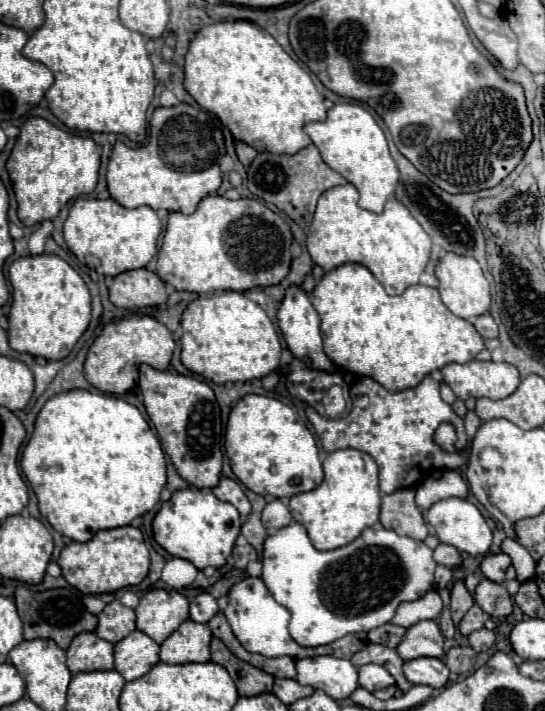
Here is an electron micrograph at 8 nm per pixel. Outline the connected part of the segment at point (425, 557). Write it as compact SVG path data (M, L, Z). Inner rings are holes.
M298 522L284 526L274 536L264 540L262 552L262 580L274 596L274 600L292 612L290 636L302 646L330 644L350 632L370 632L392 620L400 602L412 602L422 598L428 588L434 588L432 550L410 536L398 536L386 528L366 528L354 542L336 550L316 550L306 534L306 528Z

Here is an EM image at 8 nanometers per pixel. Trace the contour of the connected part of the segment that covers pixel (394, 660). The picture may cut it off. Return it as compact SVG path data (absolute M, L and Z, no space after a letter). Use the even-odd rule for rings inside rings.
M366 644L366 650L360 650L358 654L352 656L352 664L356 668L360 668L364 664L370 664L370 662L384 666L394 676L394 680L396 680L396 684L402 692L410 690L412 684L402 674L404 660L398 656L398 652L394 648L388 648L388 646L382 646L382 644Z

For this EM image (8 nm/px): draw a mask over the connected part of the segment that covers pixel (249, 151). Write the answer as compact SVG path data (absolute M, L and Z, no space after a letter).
M236 142L236 154L244 166L248 166L256 158L256 150L246 142Z

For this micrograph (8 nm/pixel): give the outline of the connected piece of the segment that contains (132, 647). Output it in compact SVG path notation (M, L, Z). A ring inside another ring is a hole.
M134 630L126 638L114 644L114 668L124 680L142 678L160 658L160 646L140 630Z

